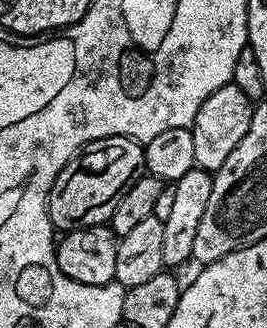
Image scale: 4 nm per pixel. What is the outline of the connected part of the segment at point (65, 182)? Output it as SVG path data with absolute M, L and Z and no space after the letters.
M110 136L109 138L99 138L96 142L88 143L87 147L80 151L76 157L68 161L68 165L58 172L54 184L48 193L48 215L53 227L57 231L67 232L86 228L87 226L103 226L111 223L114 208L118 208L118 200L134 188L134 184L139 178L144 177L144 147L135 138L126 136Z

